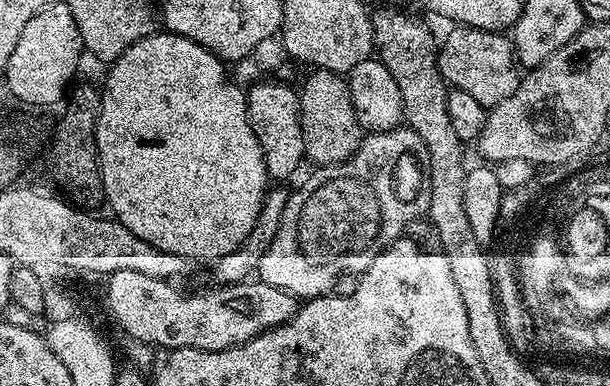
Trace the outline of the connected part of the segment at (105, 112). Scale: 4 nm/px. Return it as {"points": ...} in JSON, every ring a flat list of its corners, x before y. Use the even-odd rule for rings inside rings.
{"points":[[156,31,129,46,115,61,110,62,108,69,111,70,107,73,107,82,101,88,101,104,95,119,95,146,99,152,101,193,107,196,107,201,111,204,110,212,114,220,129,227,137,239,145,239,145,243,153,243,153,247,161,251,173,251,173,255,193,257,199,263,213,263,219,257,244,248,249,231,253,231,253,223,257,223,257,215,263,206,263,197,269,188,269,176,262,147,247,118,247,93,243,89,239,90,227,78,227,73,223,70,226,69,224,62,205,47,193,43,193,39,170,31]]}

